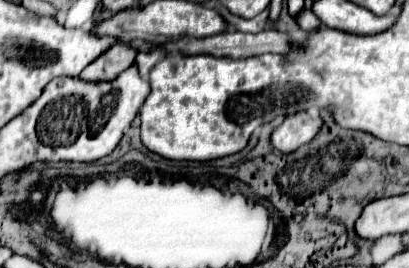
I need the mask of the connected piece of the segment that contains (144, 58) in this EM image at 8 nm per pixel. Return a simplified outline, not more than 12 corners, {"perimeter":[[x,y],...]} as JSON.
{"perimeter":[[139,53],[135,57],[139,75],[149,77],[151,67],[161,61],[163,53]]}

